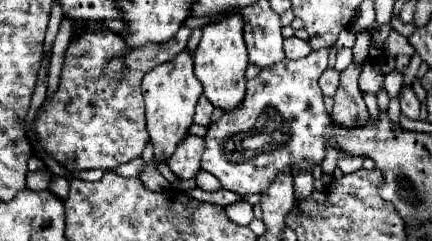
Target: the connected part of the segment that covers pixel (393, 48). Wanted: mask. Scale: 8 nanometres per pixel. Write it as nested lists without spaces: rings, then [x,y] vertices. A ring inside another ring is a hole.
[[[391,32],[389,34],[389,38],[387,38],[387,42],[385,42],[385,50],[389,52],[389,54],[415,54],[415,50],[413,50],[413,46],[409,44],[409,40],[405,38],[405,36],[401,36],[399,32]]]

